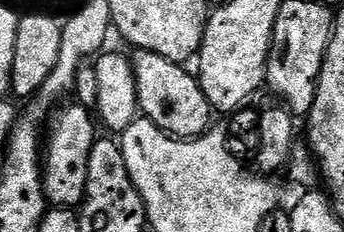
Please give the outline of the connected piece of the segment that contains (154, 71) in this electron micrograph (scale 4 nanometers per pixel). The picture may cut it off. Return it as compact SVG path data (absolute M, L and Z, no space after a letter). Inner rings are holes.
M137 51L135 55L138 102L143 119L154 122L163 132L178 140L195 140L209 131L211 124L208 123L214 117L214 110L206 94L202 94L199 79L193 73L191 76L185 65L170 62L162 58L162 54Z

